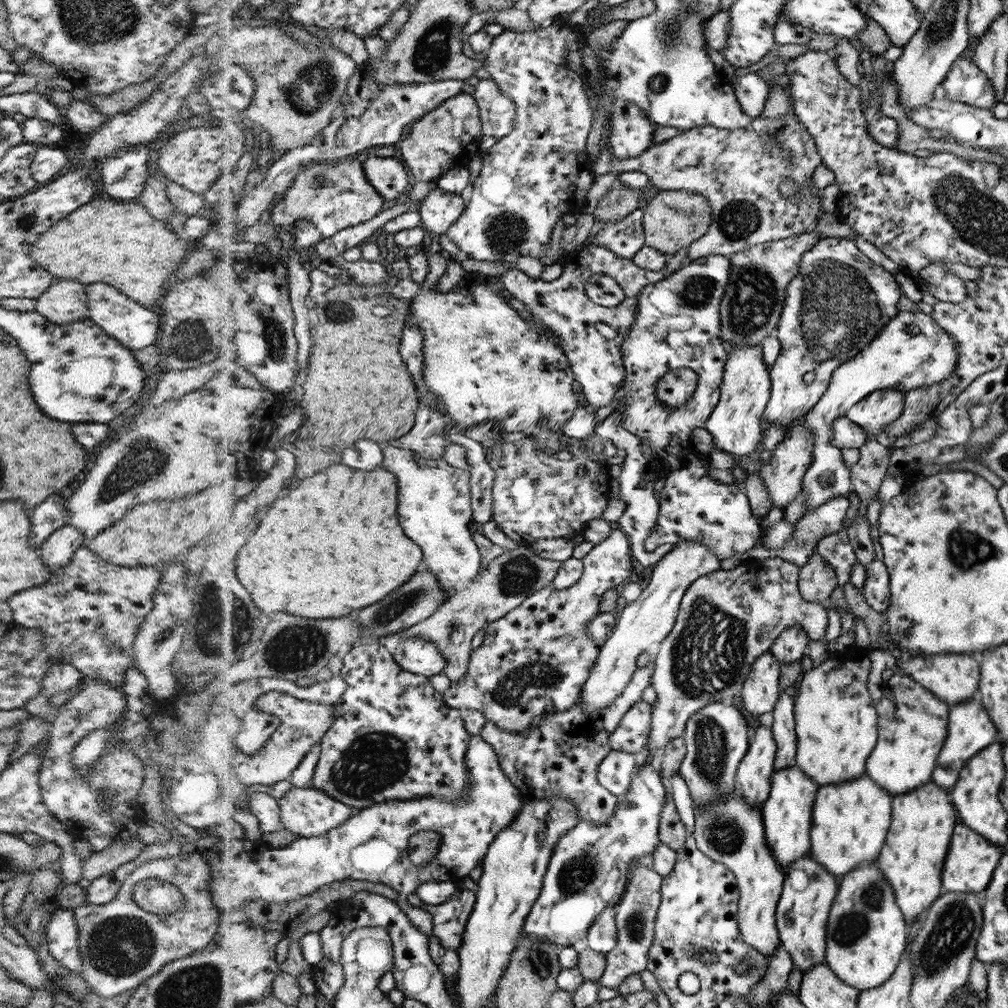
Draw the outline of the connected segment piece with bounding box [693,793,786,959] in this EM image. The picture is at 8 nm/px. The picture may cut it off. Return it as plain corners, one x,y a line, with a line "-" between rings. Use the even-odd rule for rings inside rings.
738,793
717,803
694,805
694,832
697,847
714,861
727,865
735,874
739,888
740,930
746,944
767,959
777,954
781,938
777,927
777,907
780,903
786,871
774,856
765,837
764,816
761,809
754,809

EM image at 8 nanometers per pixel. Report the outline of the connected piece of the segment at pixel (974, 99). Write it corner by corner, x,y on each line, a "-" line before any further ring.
958,58
939,90
946,92
952,101
993,110
998,104
990,78
982,72
973,58

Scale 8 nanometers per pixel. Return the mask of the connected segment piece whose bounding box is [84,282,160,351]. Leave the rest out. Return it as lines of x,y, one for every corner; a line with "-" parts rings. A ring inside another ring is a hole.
100,282
84,288
87,294
89,317
102,327
106,334
118,339
122,346
137,351
150,346
160,336
160,319
151,309
138,304
123,292
118,292
110,284

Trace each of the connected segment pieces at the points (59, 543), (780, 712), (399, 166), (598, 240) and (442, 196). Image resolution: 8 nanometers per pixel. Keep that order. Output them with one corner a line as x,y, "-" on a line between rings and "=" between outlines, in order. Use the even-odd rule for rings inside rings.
69,524
62,525
40,548
42,561
46,563
51,575
70,565
77,548
85,542
85,533
=
781,691
780,700
772,716
774,721
771,728
777,741
776,768
792,767
797,756
795,696
=
374,154
364,163
370,182
386,200
396,200
413,188
410,172
402,158
380,157
=
633,210
618,222
597,222
591,232
594,244
606,247
622,258
632,258
645,245
643,212
=
436,188
423,200
419,213
423,216
424,228
442,235
461,219
467,207
463,195

